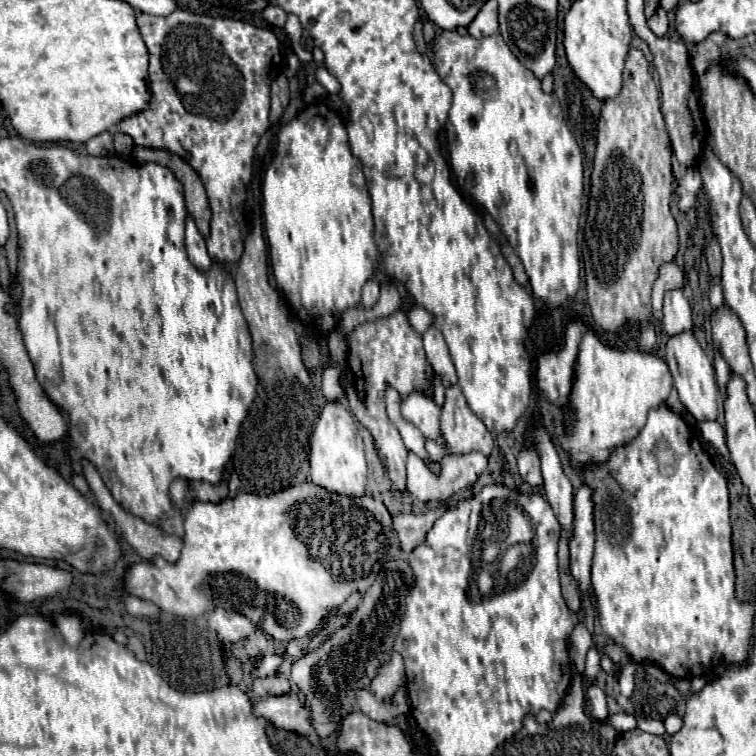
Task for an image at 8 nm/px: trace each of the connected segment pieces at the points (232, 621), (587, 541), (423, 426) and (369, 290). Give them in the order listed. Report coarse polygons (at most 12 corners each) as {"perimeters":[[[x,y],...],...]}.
{"perimeters":[[[214,608],[208,628],[222,644],[246,640],[254,628],[238,612]],[[592,488],[574,498],[570,572],[580,590],[592,594],[594,552]],[[412,392],[402,416],[426,440],[440,438],[440,406]],[[378,280],[362,288],[362,306],[372,308],[380,296]]]}

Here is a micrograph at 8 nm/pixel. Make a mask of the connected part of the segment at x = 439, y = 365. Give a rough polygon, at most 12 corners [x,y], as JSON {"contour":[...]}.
{"contour":[[436,326],[424,334],[426,358],[444,388],[458,382],[448,344]]}

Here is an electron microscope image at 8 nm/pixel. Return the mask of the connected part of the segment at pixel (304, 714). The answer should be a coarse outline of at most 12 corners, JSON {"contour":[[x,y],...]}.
{"contour":[[296,694],[258,698],[252,716],[302,736],[312,732]]}

